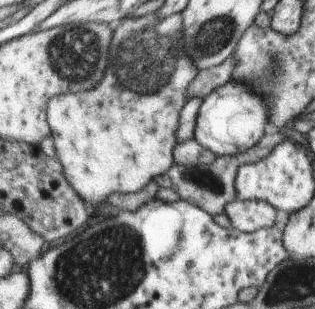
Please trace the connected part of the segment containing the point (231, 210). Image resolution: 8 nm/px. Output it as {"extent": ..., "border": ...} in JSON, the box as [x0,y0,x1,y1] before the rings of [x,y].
{"extent":[224,200,276,233],"border":[[[236,200],[224,206],[224,213],[236,230],[251,233],[258,228],[270,228],[276,218],[276,208],[260,200]]]}

